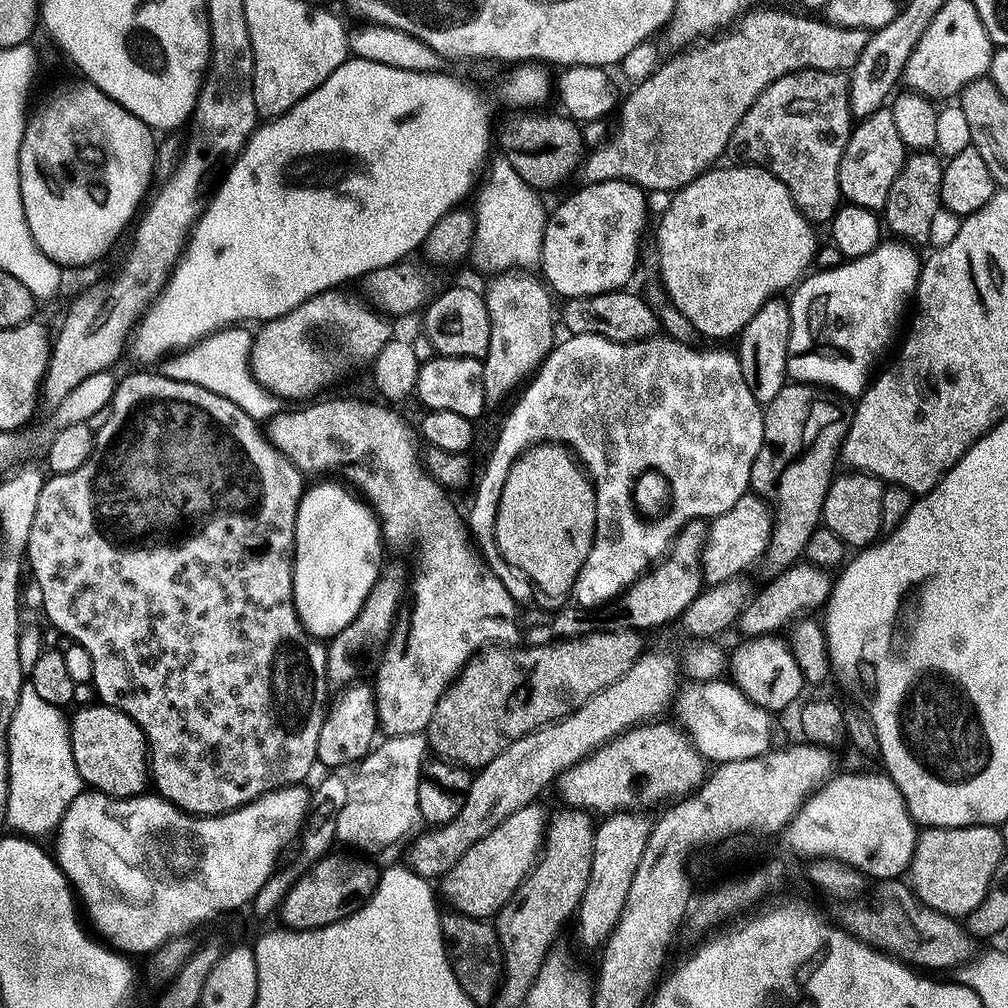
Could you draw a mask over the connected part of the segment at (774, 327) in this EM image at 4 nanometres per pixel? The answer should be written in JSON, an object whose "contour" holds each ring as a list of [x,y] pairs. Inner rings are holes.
{"contour":[[[773,298],[765,302],[746,322],[746,326],[740,332],[738,343],[740,348],[735,349],[740,365],[742,366],[742,378],[746,378],[746,386],[750,386],[750,394],[762,406],[767,406],[782,390],[788,376],[788,339],[790,338],[790,310],[788,300]]]}

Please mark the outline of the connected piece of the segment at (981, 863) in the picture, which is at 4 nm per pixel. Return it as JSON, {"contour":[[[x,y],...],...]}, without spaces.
{"contour":[[[971,824],[965,828],[925,827],[917,835],[906,876],[921,904],[947,916],[966,918],[974,906],[986,898],[994,870],[1005,852],[1006,841],[999,827],[990,824]]]}

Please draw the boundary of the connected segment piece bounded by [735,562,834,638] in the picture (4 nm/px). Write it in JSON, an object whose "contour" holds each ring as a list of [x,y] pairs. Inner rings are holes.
{"contour":[[[797,562],[789,568],[779,571],[776,577],[761,590],[753,595],[740,611],[740,617],[736,620],[735,627],[740,628],[740,636],[754,637],[773,635],[784,628],[787,629],[797,618],[812,611],[823,609],[828,602],[828,596],[832,592],[834,583],[829,569],[809,562]]]}

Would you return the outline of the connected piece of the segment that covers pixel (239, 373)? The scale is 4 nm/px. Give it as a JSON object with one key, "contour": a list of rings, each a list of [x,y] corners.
{"contour":[[[233,325],[213,332],[188,349],[184,349],[183,352],[175,353],[159,361],[156,371],[162,377],[172,378],[174,381],[190,382],[192,385],[202,386],[203,389],[210,390],[211,393],[220,394],[222,397],[228,398],[230,402],[234,402],[240,410],[245,410],[246,413],[250,414],[252,420],[266,422],[273,418],[277,412],[281,411],[282,402],[272,392],[266,391],[253,377],[249,366],[249,354],[252,352],[253,333],[251,331],[248,332],[244,328],[247,327]]]}

